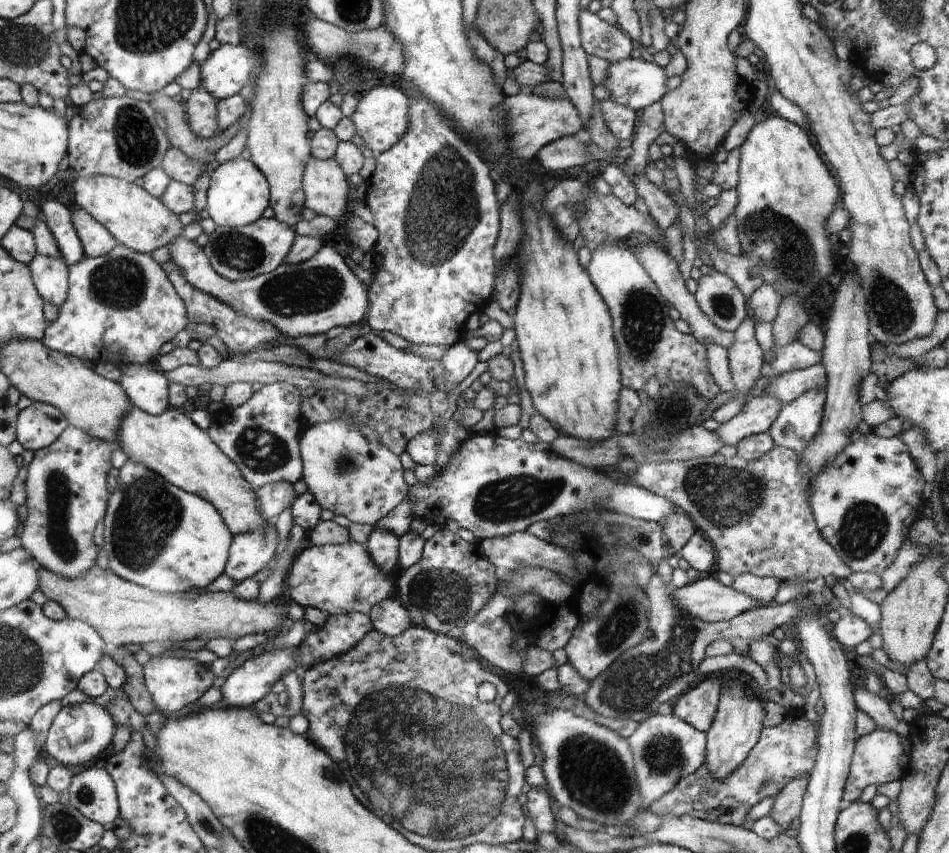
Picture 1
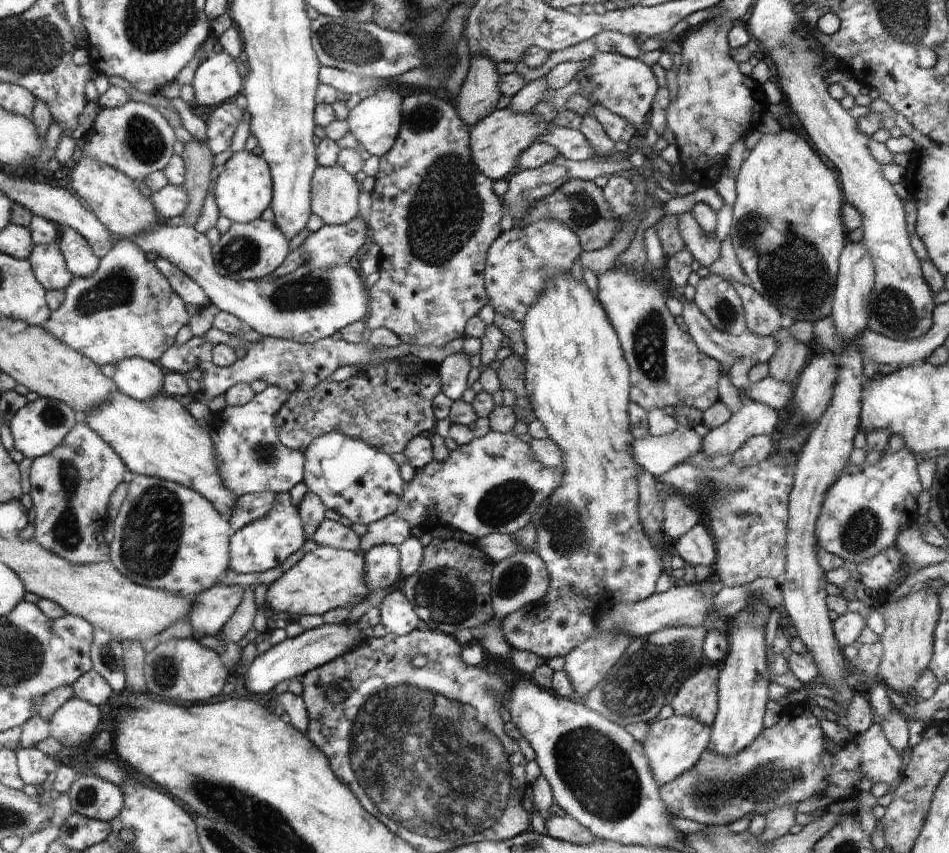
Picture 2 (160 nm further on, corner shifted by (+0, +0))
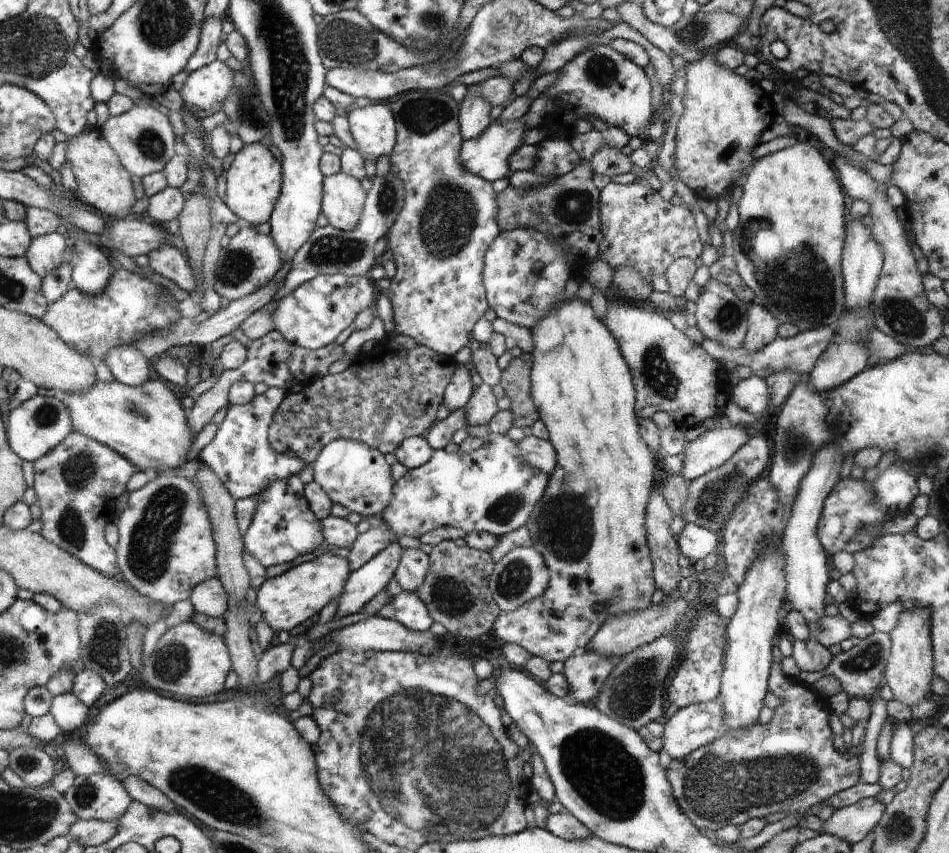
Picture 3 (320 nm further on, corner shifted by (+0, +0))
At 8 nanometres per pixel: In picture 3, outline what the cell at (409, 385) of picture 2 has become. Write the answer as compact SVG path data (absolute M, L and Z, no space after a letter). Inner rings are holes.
M386 335L369 352L361 351L348 368L337 375L327 374L297 393L287 393L276 411L268 440L276 452L302 459L310 465L320 451L336 439L360 441L381 453L394 452L408 437L420 437L436 422L438 406L447 384L454 378L458 362L454 357L442 356L427 345L418 344L404 335Z

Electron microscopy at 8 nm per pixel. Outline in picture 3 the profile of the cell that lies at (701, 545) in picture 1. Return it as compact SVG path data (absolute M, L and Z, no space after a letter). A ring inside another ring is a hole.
M686 523L676 539L680 552L693 564L716 550L720 536L710 529L699 527L697 524Z

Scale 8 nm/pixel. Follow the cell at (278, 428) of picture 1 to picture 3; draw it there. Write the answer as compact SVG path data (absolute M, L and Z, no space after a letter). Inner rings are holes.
M269 387L266 392L256 395L246 404L229 404L226 417L218 426L213 440L199 452L198 458L218 475L235 501L254 498L268 484L278 479L292 478L306 467L302 459L276 452L268 440L276 411L282 406L286 396L284 389Z

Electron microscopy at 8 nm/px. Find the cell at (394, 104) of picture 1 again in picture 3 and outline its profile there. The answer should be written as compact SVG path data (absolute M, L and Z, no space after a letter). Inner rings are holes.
M370 104L347 114L355 146L368 158L392 154L398 128L394 128L394 113L384 104Z

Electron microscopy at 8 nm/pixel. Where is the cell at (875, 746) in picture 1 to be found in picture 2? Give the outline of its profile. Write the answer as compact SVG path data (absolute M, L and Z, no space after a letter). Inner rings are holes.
M806 709L803 715L799 716L790 716L788 714L784 714L779 721L768 728L764 727L762 732L755 738L755 741L749 747L746 747L743 751L737 752L734 756L723 757L720 753L716 753L711 749L707 749L700 755L699 761L696 762L695 766L690 770L686 771L684 774L681 774L678 778L674 779L670 783L663 784L662 788L662 797L664 804L667 805L668 812L671 816L675 816L680 819L688 819L700 824L703 824L707 827L713 827L718 825L729 825L734 821L740 820L743 816L746 815L758 815L758 814L766 814L770 808L774 808L776 806L784 805L797 805L799 802L808 800L810 797L814 795L820 795L823 797L827 797L831 802L840 801L842 799L846 799L847 796L852 794L862 778L868 778L872 780L874 783L886 783L892 784L894 780L900 775L900 768L902 768L902 756L897 753L897 750L888 742L888 739L885 737L883 728L876 722L873 721L872 726L861 736L857 738L853 738L847 744L842 746L842 749L839 750L837 754L830 754L824 747L824 731L822 731L822 727L820 727L819 720L816 716L810 711L810 709Z

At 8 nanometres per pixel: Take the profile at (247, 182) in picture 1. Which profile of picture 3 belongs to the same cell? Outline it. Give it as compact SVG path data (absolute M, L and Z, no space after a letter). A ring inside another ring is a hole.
M250 143L244 145L235 155L230 168L226 171L227 190L226 204L228 208L252 226L268 223L272 210L279 200L283 186L283 168L272 152L264 144Z

